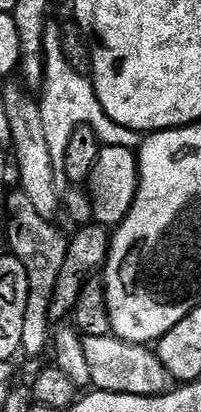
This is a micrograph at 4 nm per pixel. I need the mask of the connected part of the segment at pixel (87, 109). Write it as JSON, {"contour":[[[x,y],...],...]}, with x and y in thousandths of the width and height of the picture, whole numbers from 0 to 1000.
{"contour":[[[249,51],[224,66],[224,87],[214,90],[224,192],[194,214],[214,313],[254,369],[274,449],[299,456],[318,456],[343,444],[323,417],[323,383],[333,381],[333,342],[353,342],[353,323],[373,323],[373,313],[448,308],[517,354],[622,354],[682,362],[711,345],[706,320],[632,313],[632,303],[592,303],[592,294],[552,294],[552,284],[532,284],[532,265],[512,265],[512,255],[493,255],[493,235],[463,214],[458,189],[373,177],[373,167],[353,167],[353,158],[313,129],[308,73],[308,58],[284,58],[284,51]]]}

